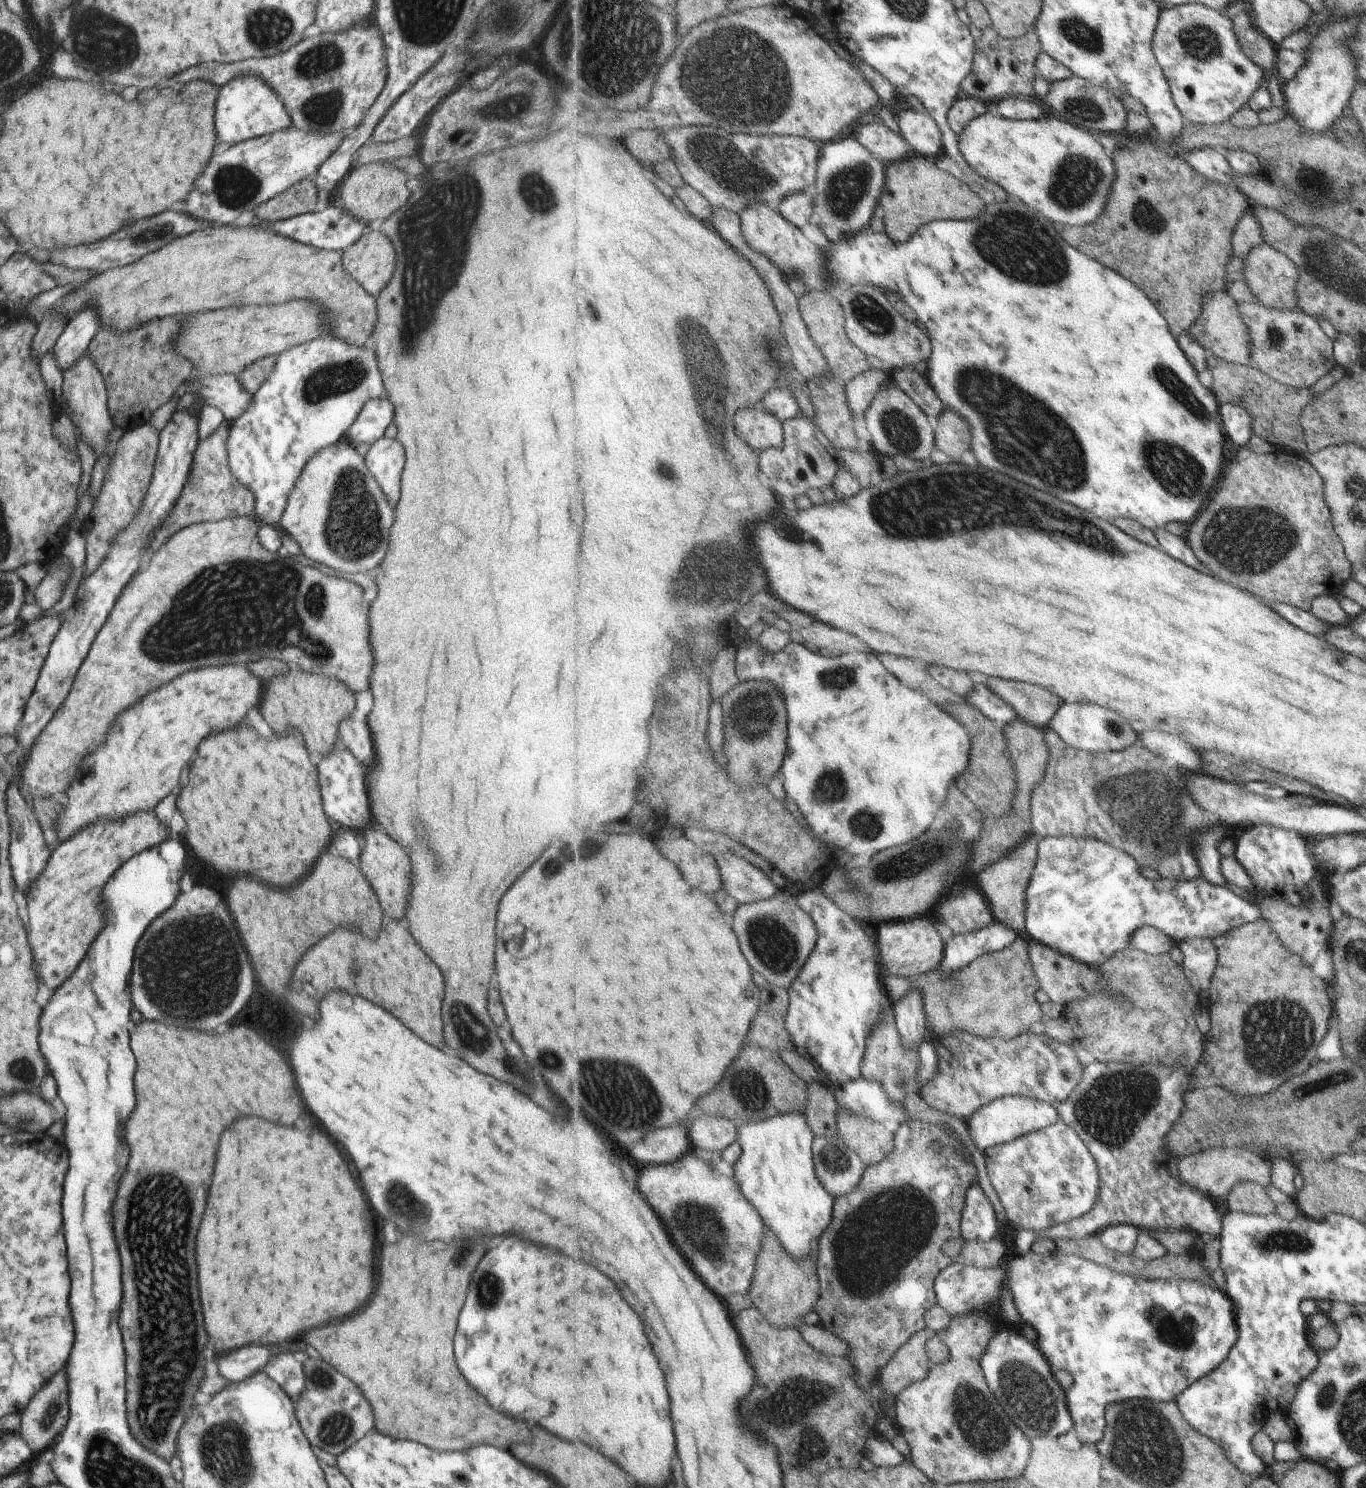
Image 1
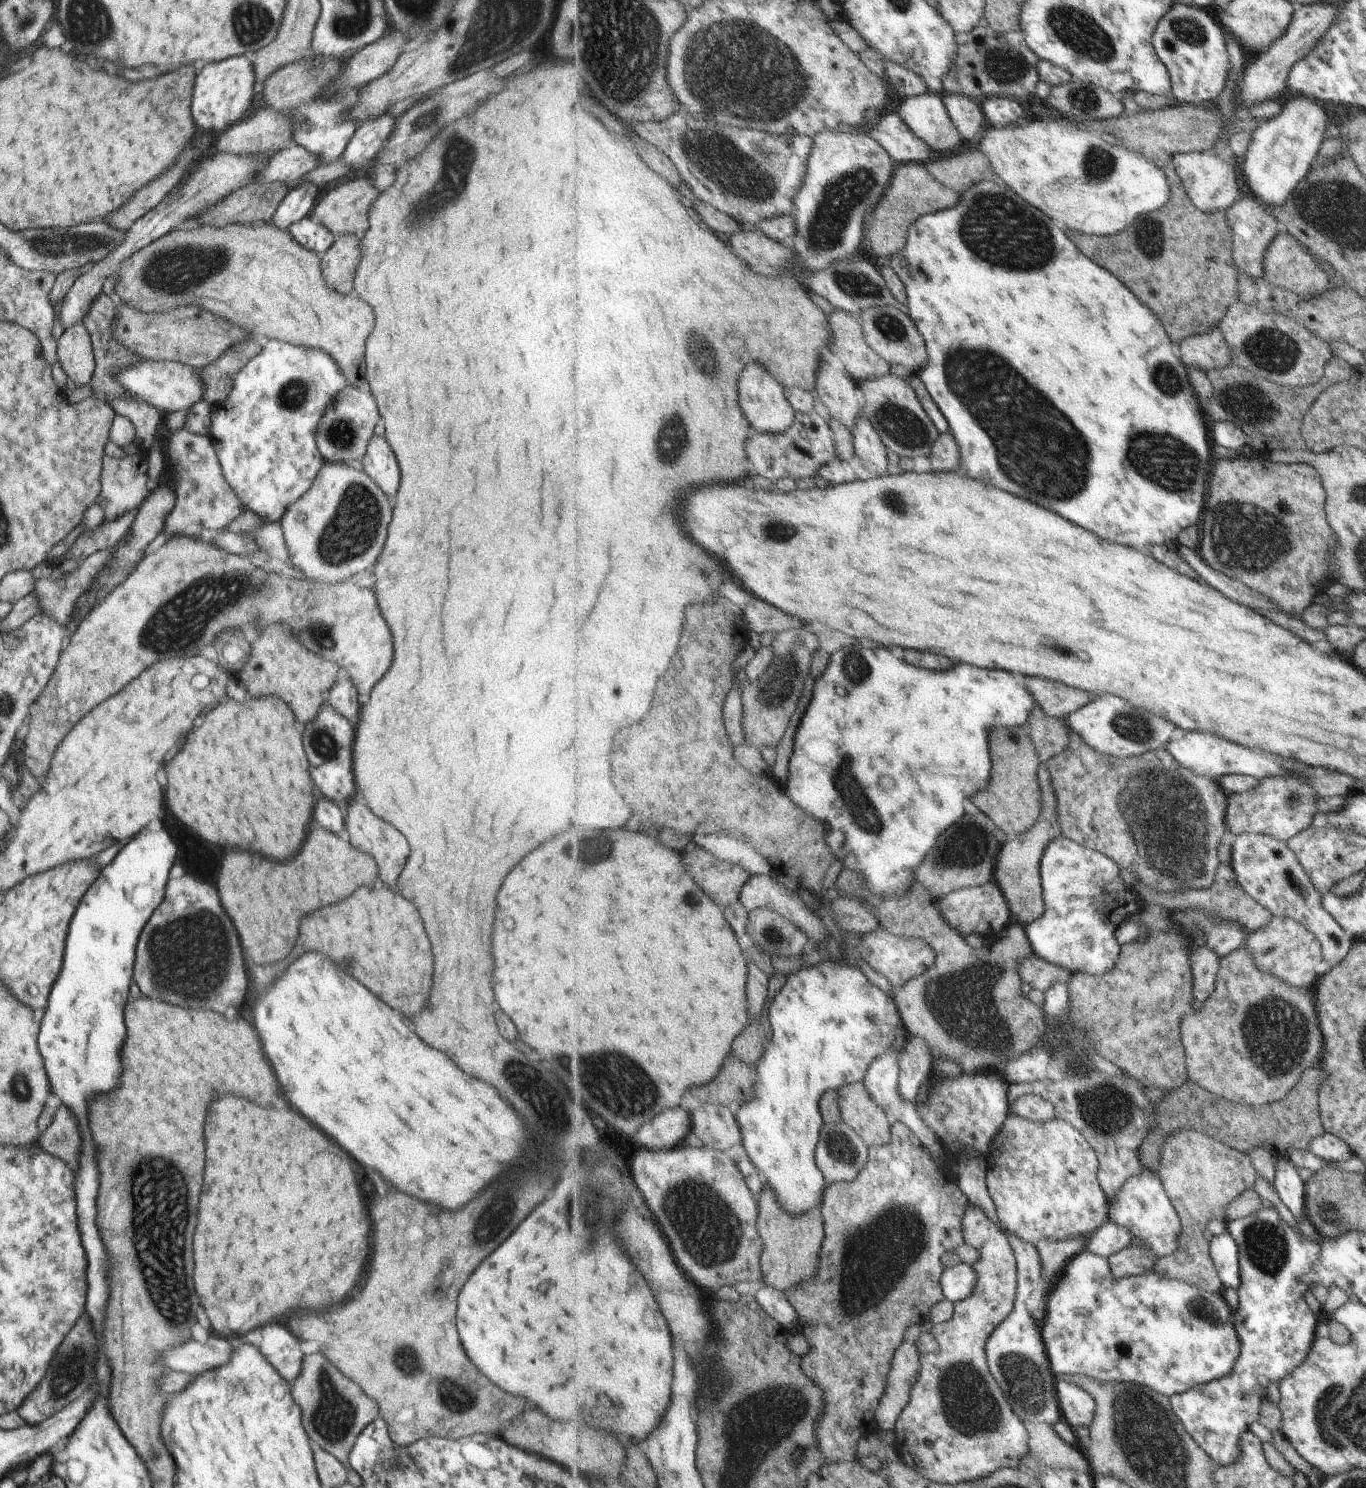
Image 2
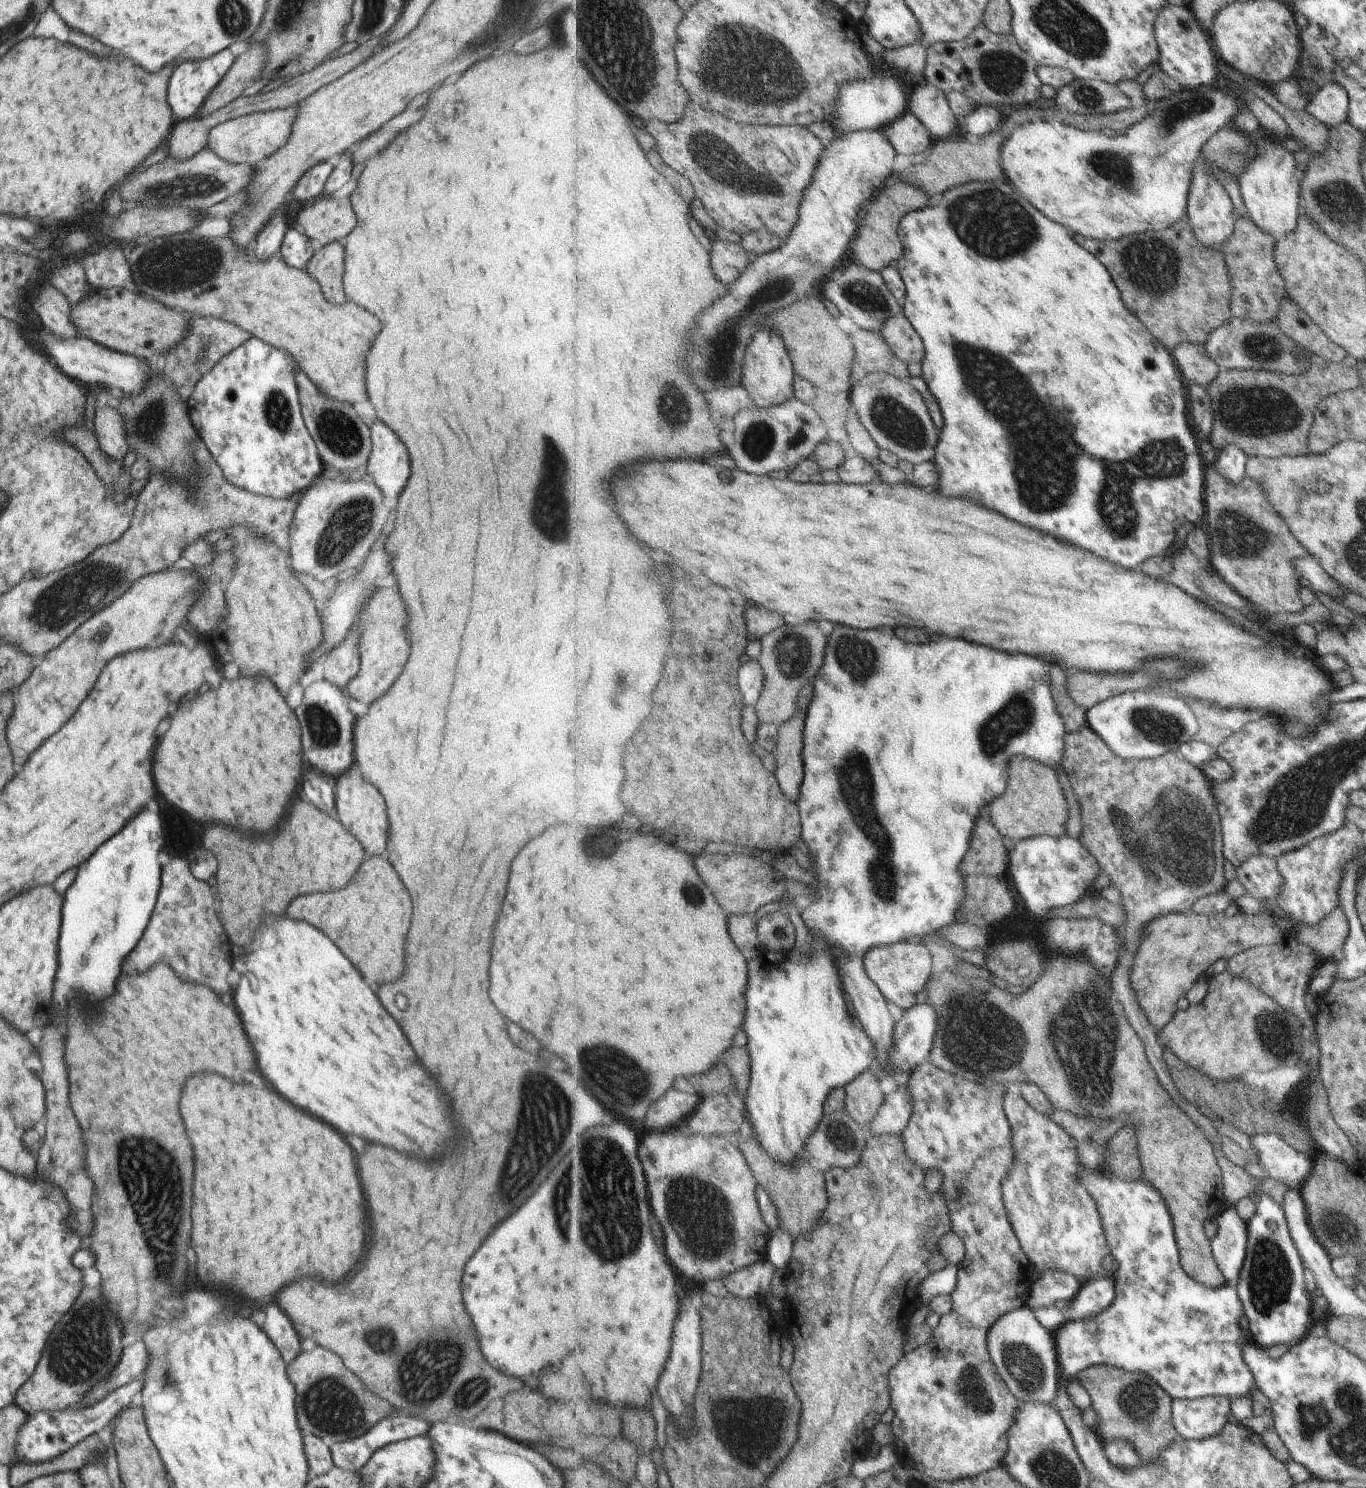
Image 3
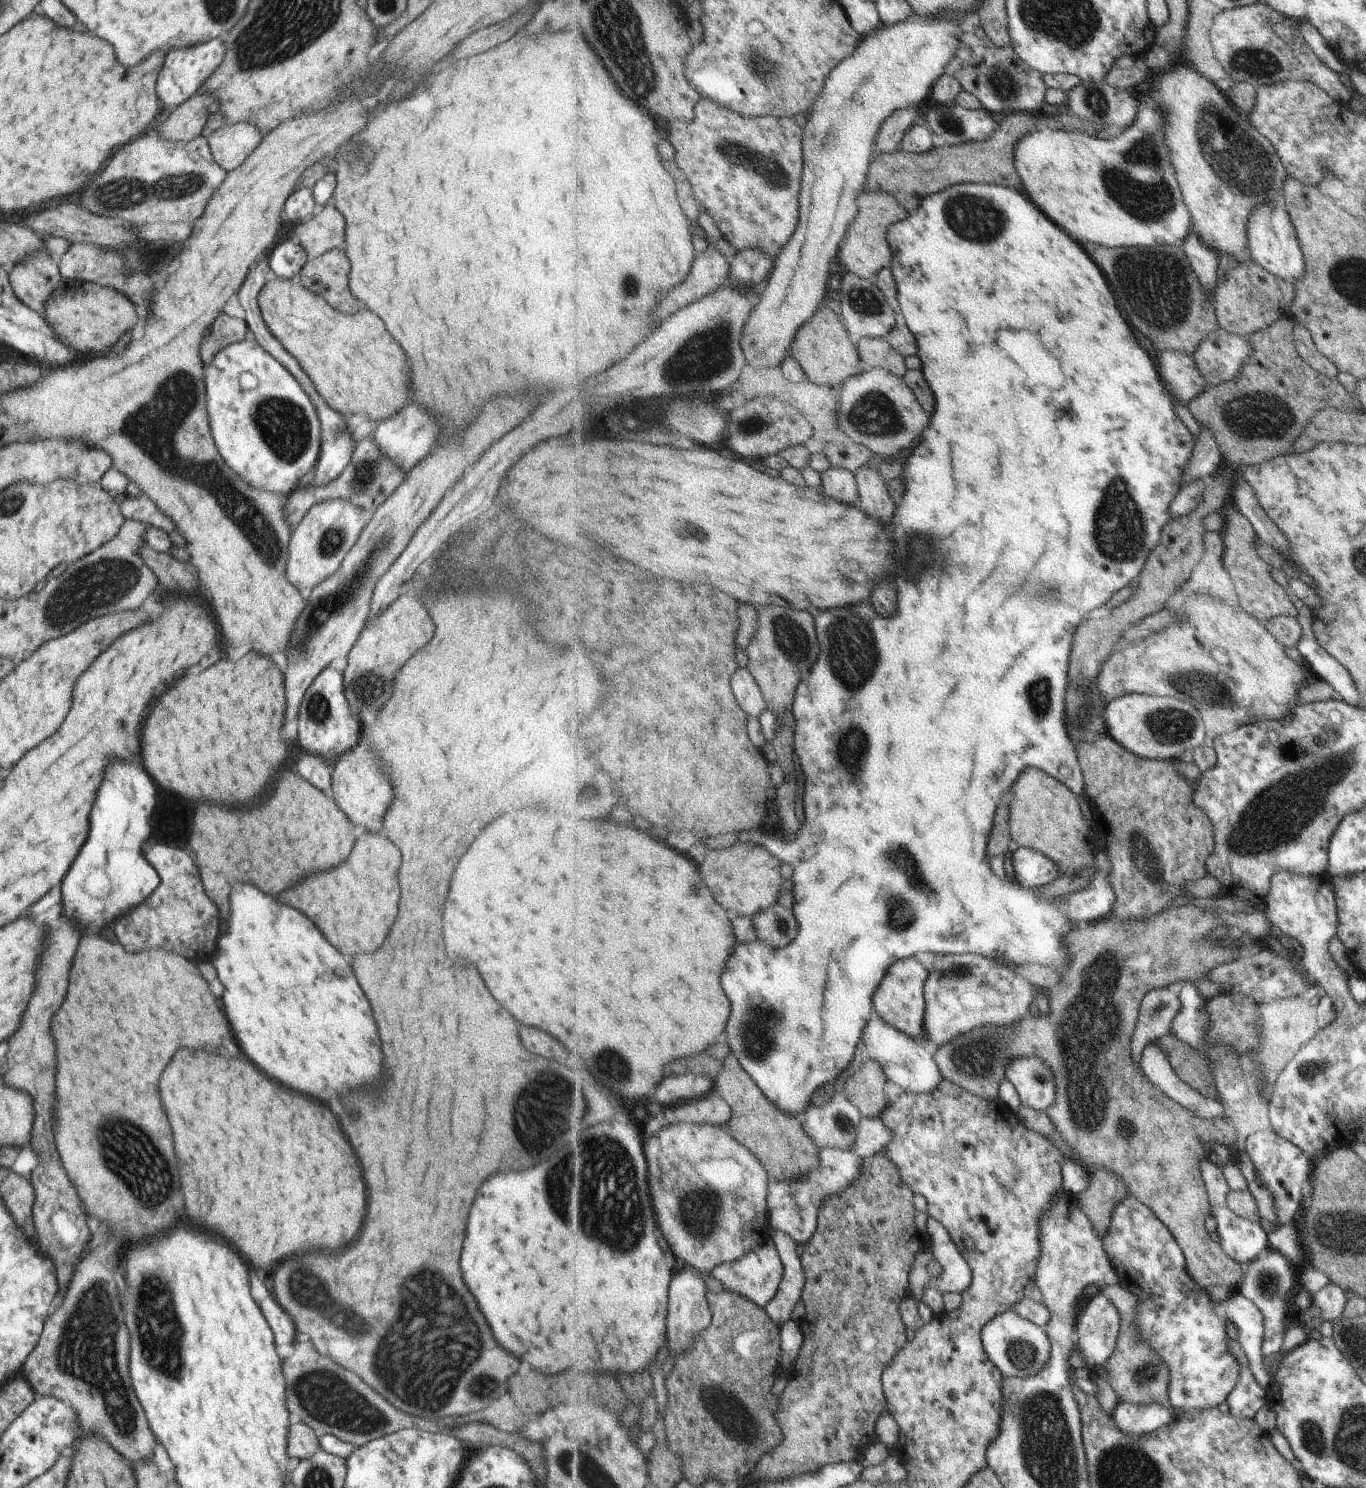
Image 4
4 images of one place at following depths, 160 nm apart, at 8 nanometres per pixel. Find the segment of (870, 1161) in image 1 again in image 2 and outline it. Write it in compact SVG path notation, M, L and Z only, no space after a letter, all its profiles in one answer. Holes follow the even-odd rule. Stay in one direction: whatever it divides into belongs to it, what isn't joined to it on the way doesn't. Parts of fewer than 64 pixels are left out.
M864 1082L841 1086L837 1094L841 1122L851 1126L869 1150L891 1142L892 1119L872 1100Z

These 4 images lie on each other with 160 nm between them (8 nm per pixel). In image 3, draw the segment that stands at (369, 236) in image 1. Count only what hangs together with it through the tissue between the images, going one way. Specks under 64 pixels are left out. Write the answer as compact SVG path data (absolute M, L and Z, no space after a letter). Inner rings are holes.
M333 241L315 249L305 269L320 286L325 300L341 304L345 300L342 276L344 273L343 242Z

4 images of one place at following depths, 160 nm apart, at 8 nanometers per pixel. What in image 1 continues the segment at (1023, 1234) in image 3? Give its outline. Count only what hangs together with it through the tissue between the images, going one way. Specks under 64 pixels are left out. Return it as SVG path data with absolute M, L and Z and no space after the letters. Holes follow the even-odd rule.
M1061 1118L1051 1126L983 1152L988 1176L1006 1212L1008 1222L1015 1228L1046 1231L1055 1225L1080 1220L1091 1212L1100 1195L1100 1166L1086 1141Z

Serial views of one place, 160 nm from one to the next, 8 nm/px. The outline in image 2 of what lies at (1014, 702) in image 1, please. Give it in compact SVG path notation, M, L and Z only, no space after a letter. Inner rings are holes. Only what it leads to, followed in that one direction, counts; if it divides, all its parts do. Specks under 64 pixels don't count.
M1027 678L1027 690L1033 695L1036 706L1039 705L1047 716L1064 720L1072 712L1095 700L1095 696L1090 692L1069 688L1065 684L1057 684L1057 682L1049 682L1049 680L1041 680L1041 678Z

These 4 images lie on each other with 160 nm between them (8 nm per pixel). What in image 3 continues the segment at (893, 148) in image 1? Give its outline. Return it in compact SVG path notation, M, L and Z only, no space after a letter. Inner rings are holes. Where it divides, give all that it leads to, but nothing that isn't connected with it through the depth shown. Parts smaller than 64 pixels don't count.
M910 110L881 130L887 134L898 154L919 154L935 142L929 129Z

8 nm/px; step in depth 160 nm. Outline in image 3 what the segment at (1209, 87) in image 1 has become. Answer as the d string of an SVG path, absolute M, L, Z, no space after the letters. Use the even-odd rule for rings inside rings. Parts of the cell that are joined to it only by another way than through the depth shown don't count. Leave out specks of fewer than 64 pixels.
M1169 4L1162 10L1157 20L1156 37L1160 48L1159 66L1163 72L1181 84L1184 90L1194 90L1202 86L1216 86L1219 78L1219 58L1213 50L1211 38L1203 30L1201 22L1187 10Z

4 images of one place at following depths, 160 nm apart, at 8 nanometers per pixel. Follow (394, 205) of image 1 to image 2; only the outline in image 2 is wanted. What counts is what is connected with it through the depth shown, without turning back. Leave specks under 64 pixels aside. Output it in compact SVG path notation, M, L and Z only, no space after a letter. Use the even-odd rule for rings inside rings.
M361 176L361 178L354 178L348 182L343 182L339 186L335 186L333 190L329 190L319 203L313 206L309 212L309 217L313 222L320 222L322 227L325 227L333 236L339 237L342 235L353 235L358 239L366 233L368 229L368 211L372 203L380 194L379 189L374 187L372 180L368 176ZM333 204L343 204L341 208L341 220L337 220L337 208L331 208ZM329 206L329 208L327 208Z

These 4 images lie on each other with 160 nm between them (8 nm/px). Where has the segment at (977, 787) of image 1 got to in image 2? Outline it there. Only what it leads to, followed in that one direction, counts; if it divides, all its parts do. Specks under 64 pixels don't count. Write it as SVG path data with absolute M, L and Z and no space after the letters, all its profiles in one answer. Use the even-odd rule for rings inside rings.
M1025 727L999 728L991 731L991 756L993 773L990 784L973 796L973 804L993 820L995 826L1007 838L1019 836L1028 831L1040 817L1042 792L1039 784L1038 768L1040 756ZM1025 790L1027 790L1027 828L1025 828Z

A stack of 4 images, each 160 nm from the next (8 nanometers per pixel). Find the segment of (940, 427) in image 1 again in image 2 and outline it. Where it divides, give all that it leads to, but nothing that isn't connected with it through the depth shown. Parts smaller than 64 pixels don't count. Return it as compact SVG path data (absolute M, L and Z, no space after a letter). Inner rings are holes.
M951 430L940 434L928 459L931 472L945 472L945 470L961 468L961 448Z

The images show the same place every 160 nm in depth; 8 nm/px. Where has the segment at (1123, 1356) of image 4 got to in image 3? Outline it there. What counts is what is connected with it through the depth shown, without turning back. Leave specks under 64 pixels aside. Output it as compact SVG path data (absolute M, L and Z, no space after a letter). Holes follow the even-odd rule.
M1106 1365L1087 1366L1074 1378L1078 1391L1089 1397L1098 1416L1095 1430L1105 1446L1114 1441L1127 1441L1136 1447L1141 1463L1154 1463L1162 1452L1179 1438L1174 1423L1174 1399L1143 1373L1130 1373Z

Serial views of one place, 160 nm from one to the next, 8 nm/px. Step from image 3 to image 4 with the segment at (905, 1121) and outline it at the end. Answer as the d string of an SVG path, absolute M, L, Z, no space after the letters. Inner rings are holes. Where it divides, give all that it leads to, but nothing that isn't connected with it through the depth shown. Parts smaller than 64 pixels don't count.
M862 1117L860 1133L853 1151L862 1157L872 1157L891 1144L894 1134L882 1117Z

